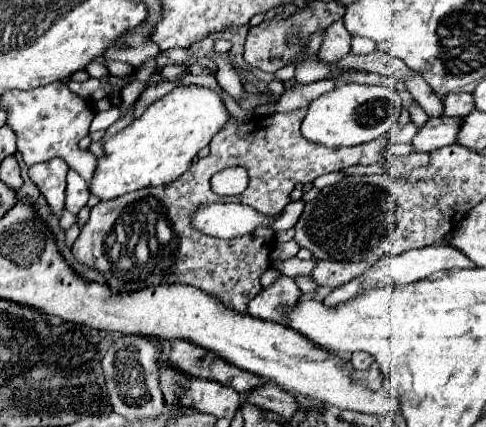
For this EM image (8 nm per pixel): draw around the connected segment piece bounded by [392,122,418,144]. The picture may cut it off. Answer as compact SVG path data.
M410 122L410 124L406 124L402 130L398 130L396 134L394 134L394 142L398 142L398 144L410 144L410 140L412 140L412 136L418 132L418 128L414 126L414 122Z

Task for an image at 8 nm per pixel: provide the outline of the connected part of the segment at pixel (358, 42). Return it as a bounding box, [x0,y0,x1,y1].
[352,36,376,56]

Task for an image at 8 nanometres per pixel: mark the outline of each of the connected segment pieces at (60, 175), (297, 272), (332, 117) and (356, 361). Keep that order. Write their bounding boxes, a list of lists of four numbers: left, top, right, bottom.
[[28,158,68,216],[272,258,318,278],[302,84,402,146],[350,352,374,370]]

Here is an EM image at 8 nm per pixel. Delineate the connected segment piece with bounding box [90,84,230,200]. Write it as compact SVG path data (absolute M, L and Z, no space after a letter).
M180 84L164 98L156 100L146 108L146 112L134 120L130 126L126 126L122 132L112 136L108 142L104 142L104 156L98 158L98 172L94 174L94 180L90 182L90 192L96 194L100 200L110 200L146 186L160 186L170 184L170 180L176 180L186 172L186 166L192 162L192 158L210 144L216 132L220 132L226 122L230 120L230 112L222 100L222 96L206 86L200 84Z

